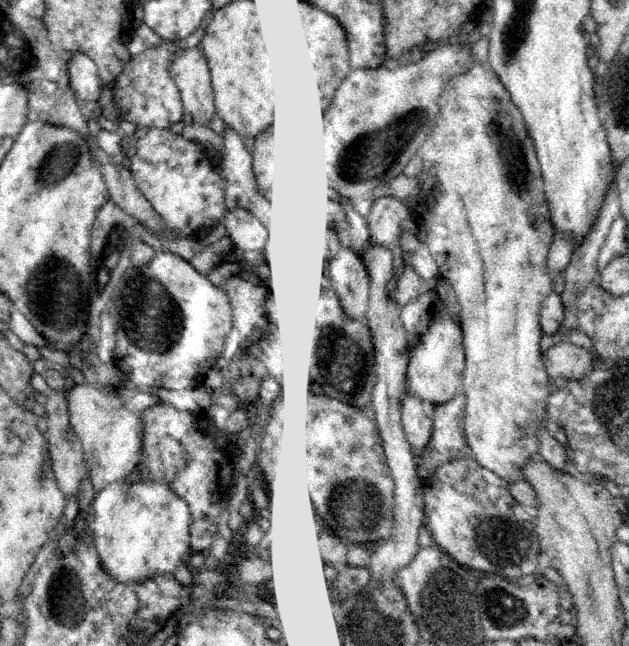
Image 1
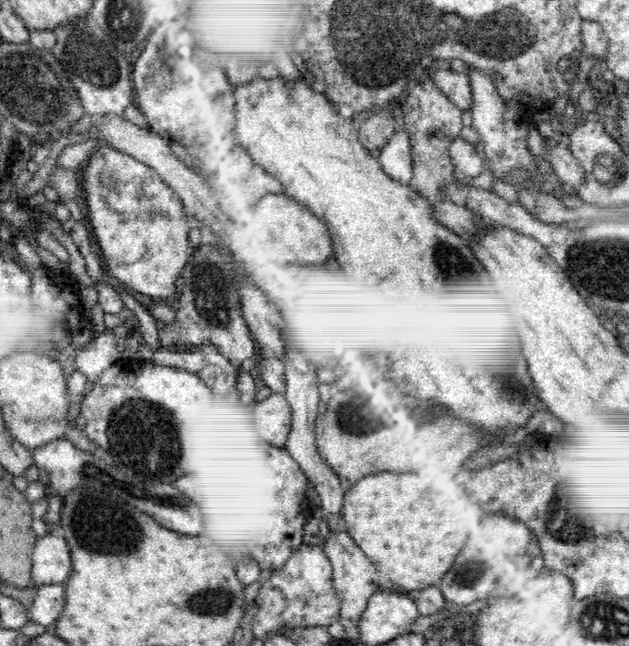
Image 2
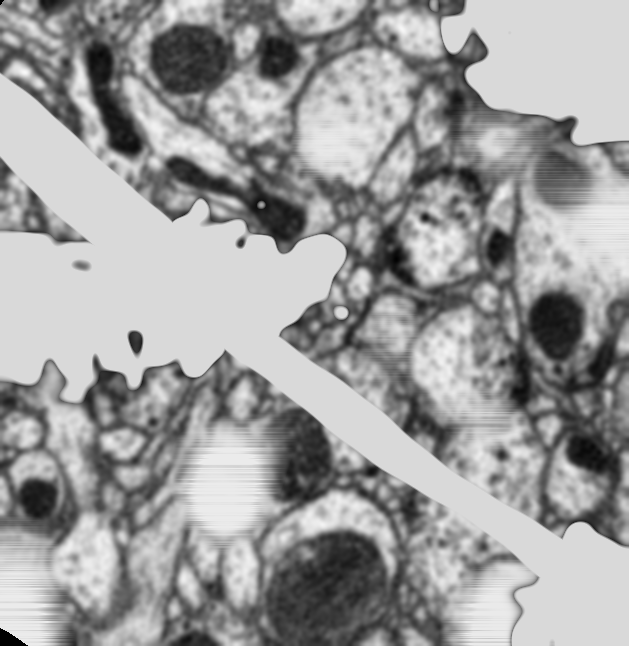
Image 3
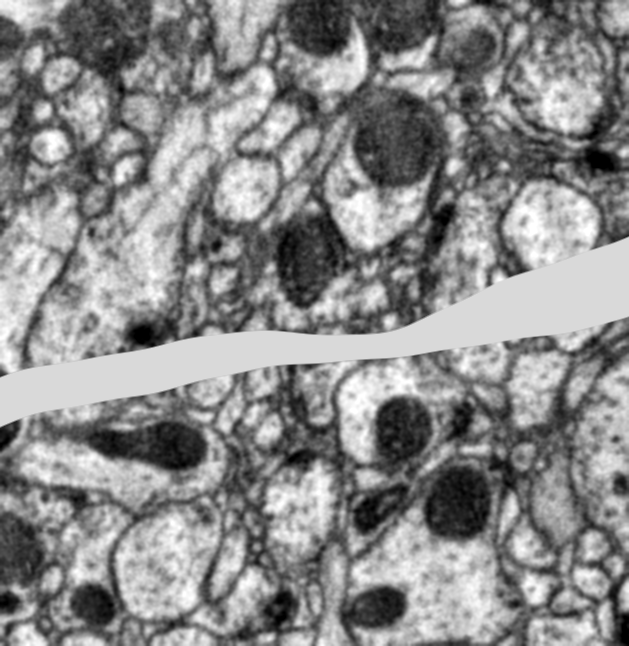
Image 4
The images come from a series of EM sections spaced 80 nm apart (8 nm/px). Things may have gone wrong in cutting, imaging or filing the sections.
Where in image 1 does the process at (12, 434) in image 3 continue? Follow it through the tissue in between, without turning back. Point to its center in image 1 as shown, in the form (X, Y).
(616, 276)

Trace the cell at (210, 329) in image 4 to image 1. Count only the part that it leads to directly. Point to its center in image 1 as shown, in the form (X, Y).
(384, 217)

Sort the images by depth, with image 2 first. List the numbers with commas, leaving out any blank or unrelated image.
2, 1, 4, 3

